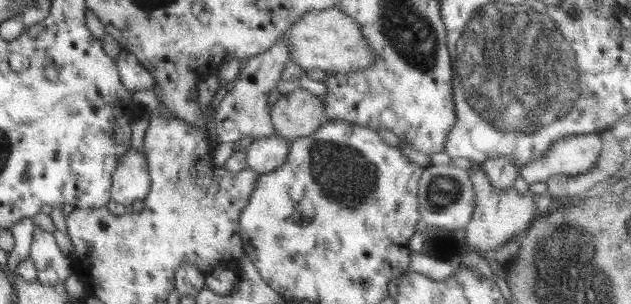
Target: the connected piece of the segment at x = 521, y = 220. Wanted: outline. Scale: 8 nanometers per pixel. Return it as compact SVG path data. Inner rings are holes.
M474 164L473 169L468 173L472 181L473 190L476 196L475 210L471 221L466 225L467 241L470 249L479 249L479 254L484 257L487 251L493 254L498 247L509 243L511 235L528 229L533 219L538 215L535 204L535 195L529 191L524 196L517 192L512 186L505 191L497 191L489 181L481 164Z

